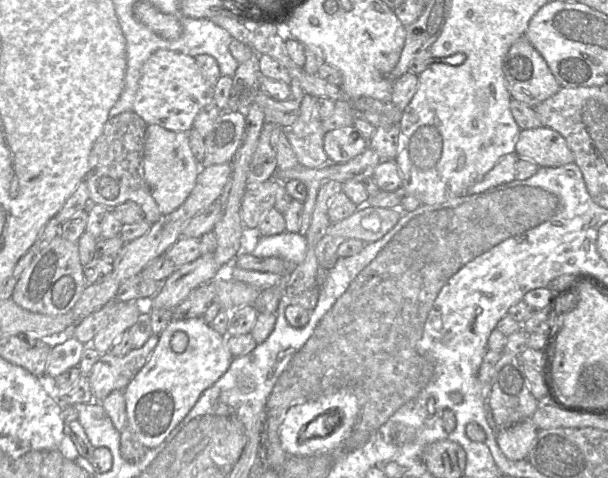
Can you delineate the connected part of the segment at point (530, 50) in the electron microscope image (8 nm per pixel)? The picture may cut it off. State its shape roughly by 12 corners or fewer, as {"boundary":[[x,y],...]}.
{"boundary":[[525,36],[502,70],[511,99],[531,107],[561,88]]}

